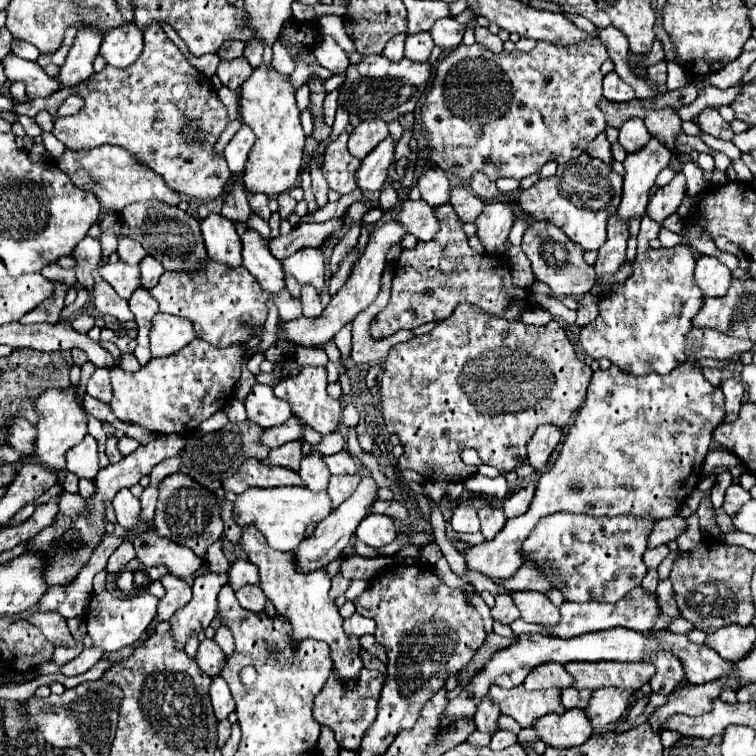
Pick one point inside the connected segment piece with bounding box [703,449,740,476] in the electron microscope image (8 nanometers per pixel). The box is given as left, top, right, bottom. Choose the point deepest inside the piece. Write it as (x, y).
(715, 458)

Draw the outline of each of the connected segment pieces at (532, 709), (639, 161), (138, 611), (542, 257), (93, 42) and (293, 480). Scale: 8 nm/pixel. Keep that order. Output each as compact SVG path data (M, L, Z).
M493 685L489 689L489 699L497 701L501 713L511 715L521 727L533 727L533 723L547 713L565 713L559 687L545 691L529 691L523 685L517 685L513 689Z
M651 139L641 151L627 155L625 165L625 183L623 199L617 209L617 215L623 223L629 225L633 217L643 217L649 191L655 185L655 179L663 167L669 165L673 153L667 147L661 147L657 139Z
M109 591L93 595L86 612L86 614L92 615L85 615L87 635L93 639L93 645L103 649L105 653L117 651L125 645L133 645L141 637L141 633L147 629L147 625L153 621L153 617L157 613L157 601L159 599L149 593L129 597L129 599L117 599Z
M533 221L523 235L521 249L527 255L527 259L531 261L535 279L547 283L553 289L555 297L567 297L567 295L583 297L585 293L591 291L591 287L595 283L595 271L589 263L585 263L583 247L579 243L573 243L563 233L563 229L555 227L553 223L547 223L547 221Z
M81 29L77 31L75 45L71 47L61 71L59 71L59 83L61 87L81 85L93 75L93 61L99 55L103 35L97 29Z
M247 459L239 471L223 481L225 491L241 495L251 487L283 487L283 485L305 485L299 473L285 467L269 467L257 459Z

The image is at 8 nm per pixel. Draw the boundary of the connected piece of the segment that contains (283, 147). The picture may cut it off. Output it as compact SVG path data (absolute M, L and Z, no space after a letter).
M259 65L251 77L241 85L241 119L245 125L249 125L255 135L257 135L257 143L253 145L253 149L249 151L249 161L245 167L245 175L243 175L243 183L249 191L253 193L265 193L265 195L279 195L287 189L293 189L301 171L301 163L303 163L303 147L305 147L305 133L301 127L301 111L297 107L295 101L295 87L289 81L289 75L281 75L277 73L271 65Z

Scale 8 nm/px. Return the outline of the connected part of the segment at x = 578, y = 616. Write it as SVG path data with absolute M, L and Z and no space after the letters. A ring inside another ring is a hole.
M639 587L633 589L629 595L625 595L625 599L613 603L613 605L605 605L605 603L573 603L573 601L565 601L561 607L561 623L557 627L547 627L551 631L551 635L555 637L577 637L583 633L591 633L591 631L601 631L601 629L611 629L611 627L627 627L633 631L649 631L653 627L655 617L661 613L655 595L645 595Z

